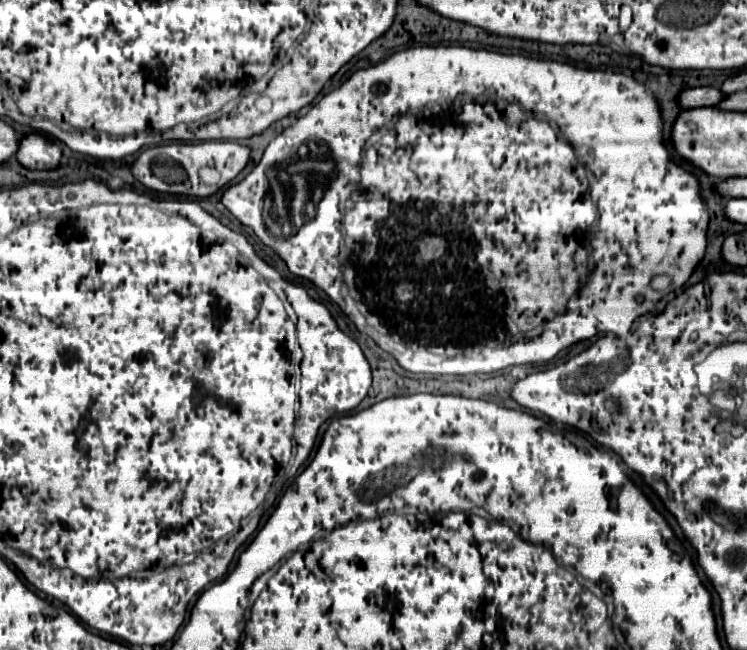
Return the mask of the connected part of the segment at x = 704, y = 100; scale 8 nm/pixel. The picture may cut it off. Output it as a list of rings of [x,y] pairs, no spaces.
[[[694,87],[694,89],[684,89],[676,101],[682,109],[692,109],[692,107],[716,105],[722,97],[724,95],[716,87]]]

